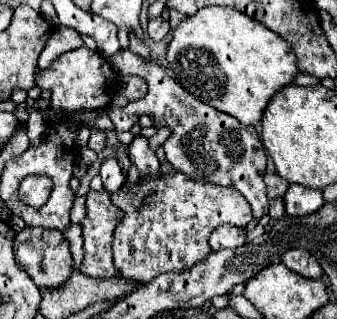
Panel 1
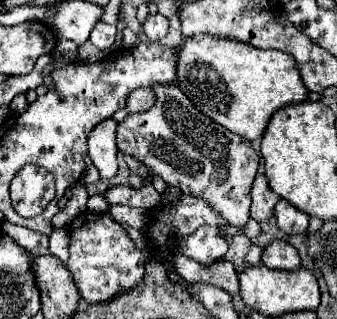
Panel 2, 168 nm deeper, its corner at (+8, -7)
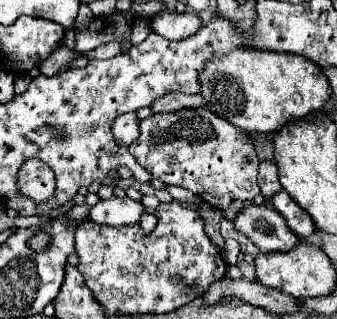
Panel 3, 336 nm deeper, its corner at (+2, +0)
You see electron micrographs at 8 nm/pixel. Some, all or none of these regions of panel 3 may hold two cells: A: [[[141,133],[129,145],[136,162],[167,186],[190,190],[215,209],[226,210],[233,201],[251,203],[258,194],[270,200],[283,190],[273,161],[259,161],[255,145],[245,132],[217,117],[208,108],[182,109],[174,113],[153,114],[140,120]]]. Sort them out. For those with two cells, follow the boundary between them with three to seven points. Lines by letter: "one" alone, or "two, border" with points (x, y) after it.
A: two, border (259, 161), (256, 182), (261, 192)

